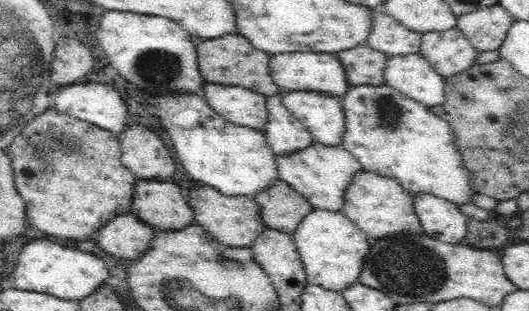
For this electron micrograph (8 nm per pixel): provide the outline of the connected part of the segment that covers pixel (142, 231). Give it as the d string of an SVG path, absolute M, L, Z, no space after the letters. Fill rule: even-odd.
M130 211L113 216L105 222L105 226L97 228L91 239L107 254L137 260L153 239L154 232L154 227L139 220L135 212Z

